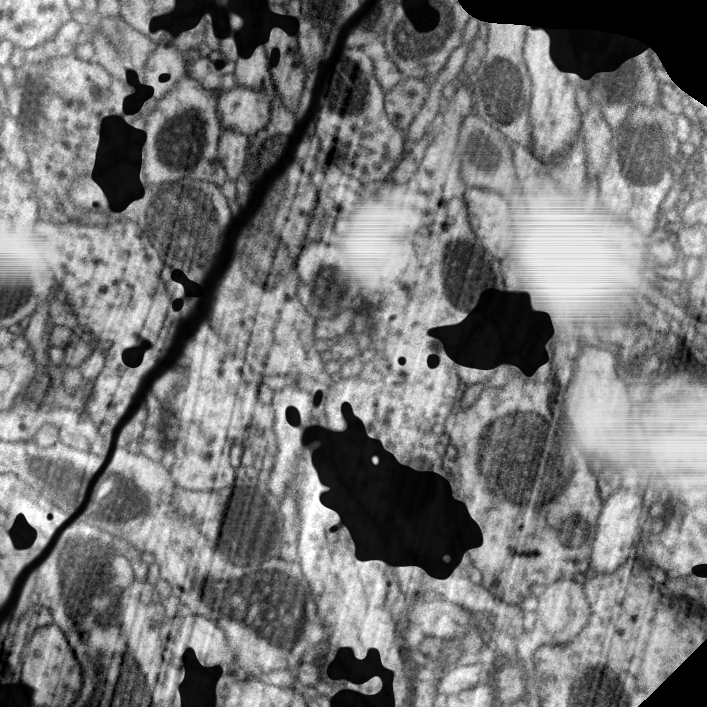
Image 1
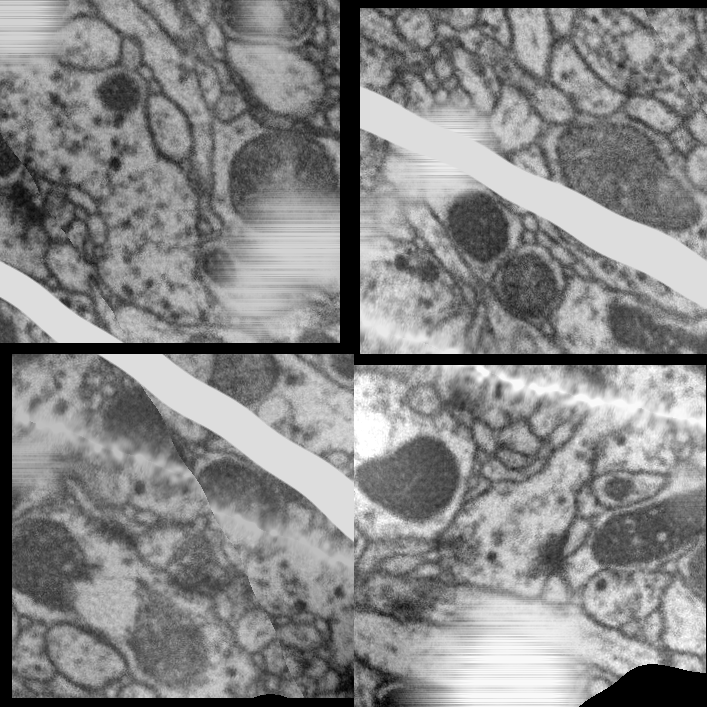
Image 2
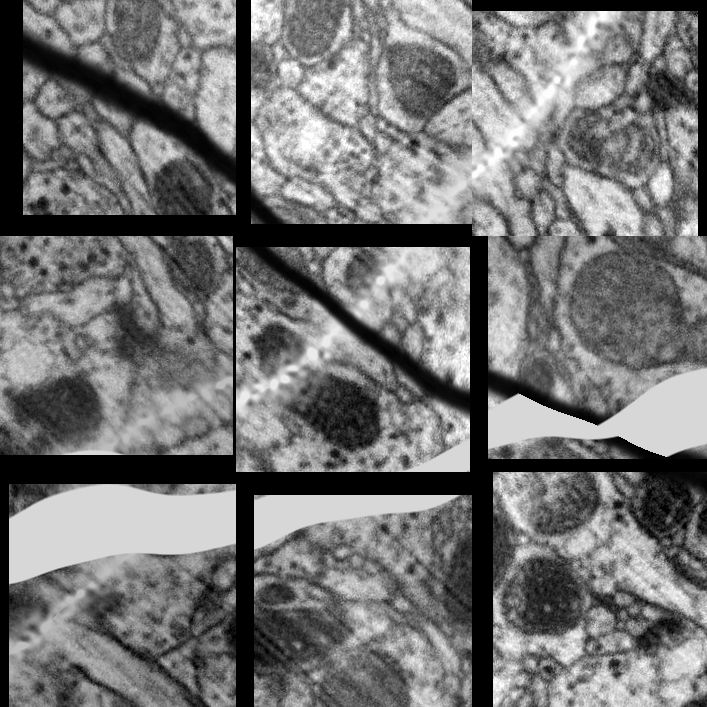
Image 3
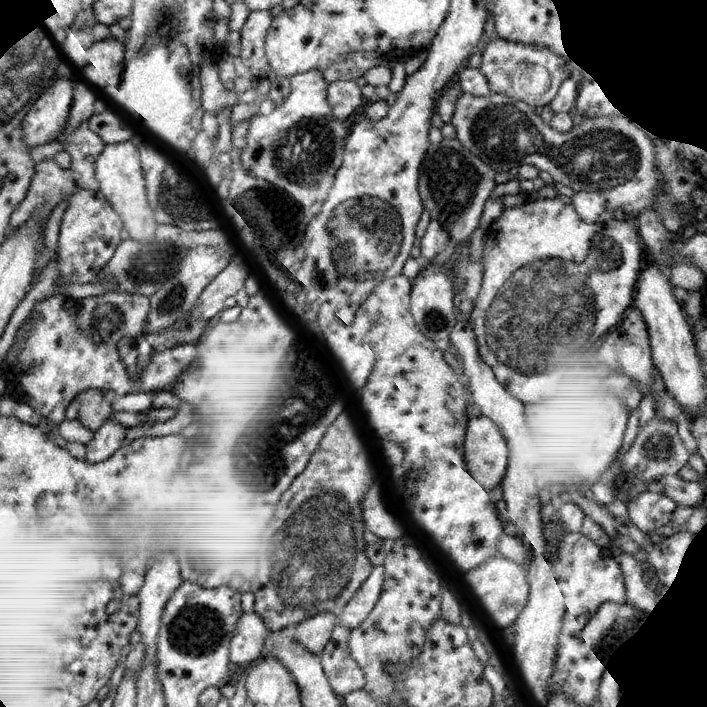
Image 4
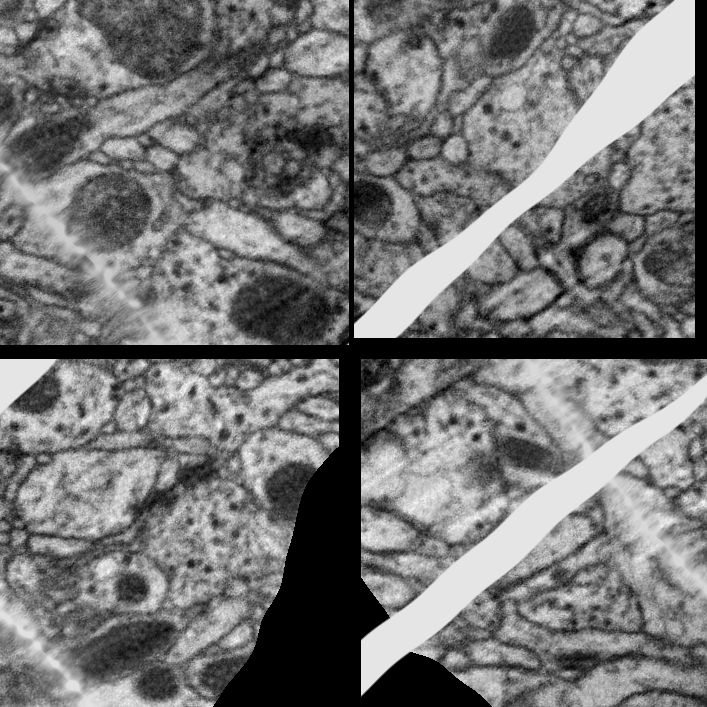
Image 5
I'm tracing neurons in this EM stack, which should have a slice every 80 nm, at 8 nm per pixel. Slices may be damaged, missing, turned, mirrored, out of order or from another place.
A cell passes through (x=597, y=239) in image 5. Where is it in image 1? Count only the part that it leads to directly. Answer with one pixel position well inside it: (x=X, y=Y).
(x=242, y=110)

